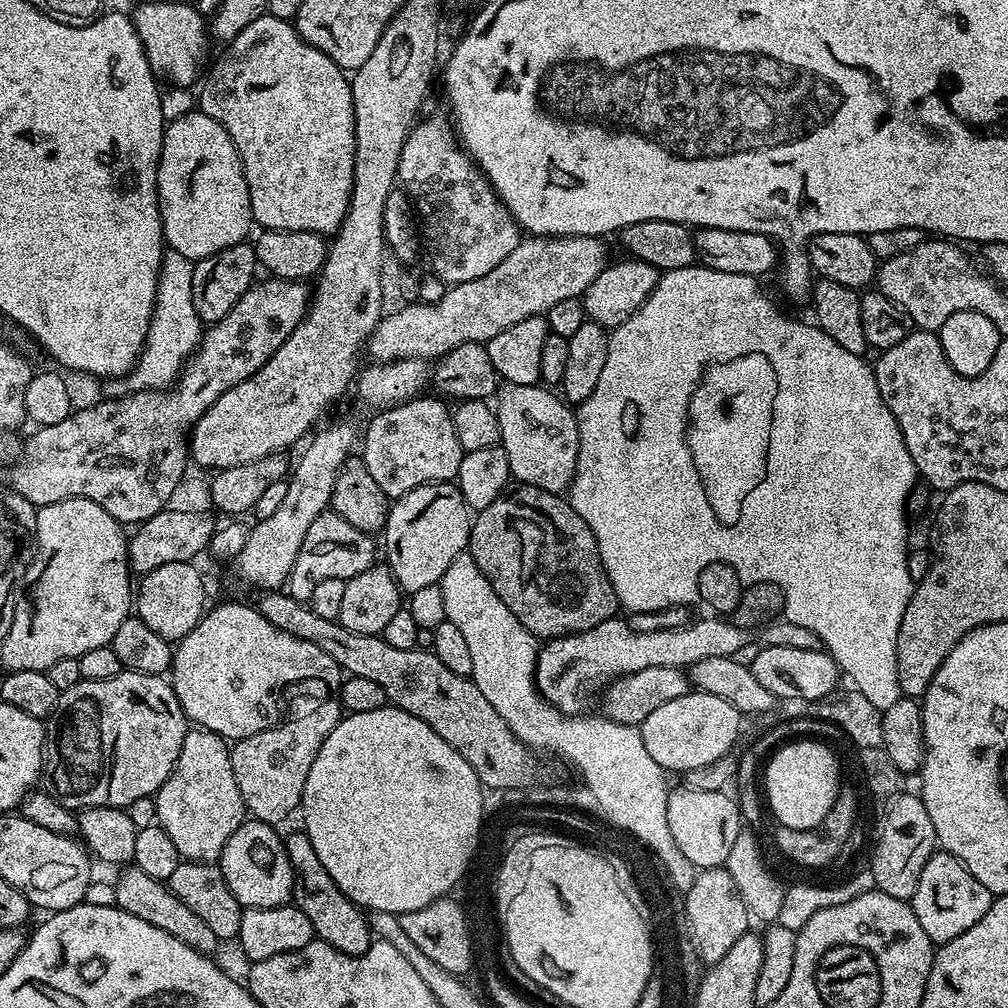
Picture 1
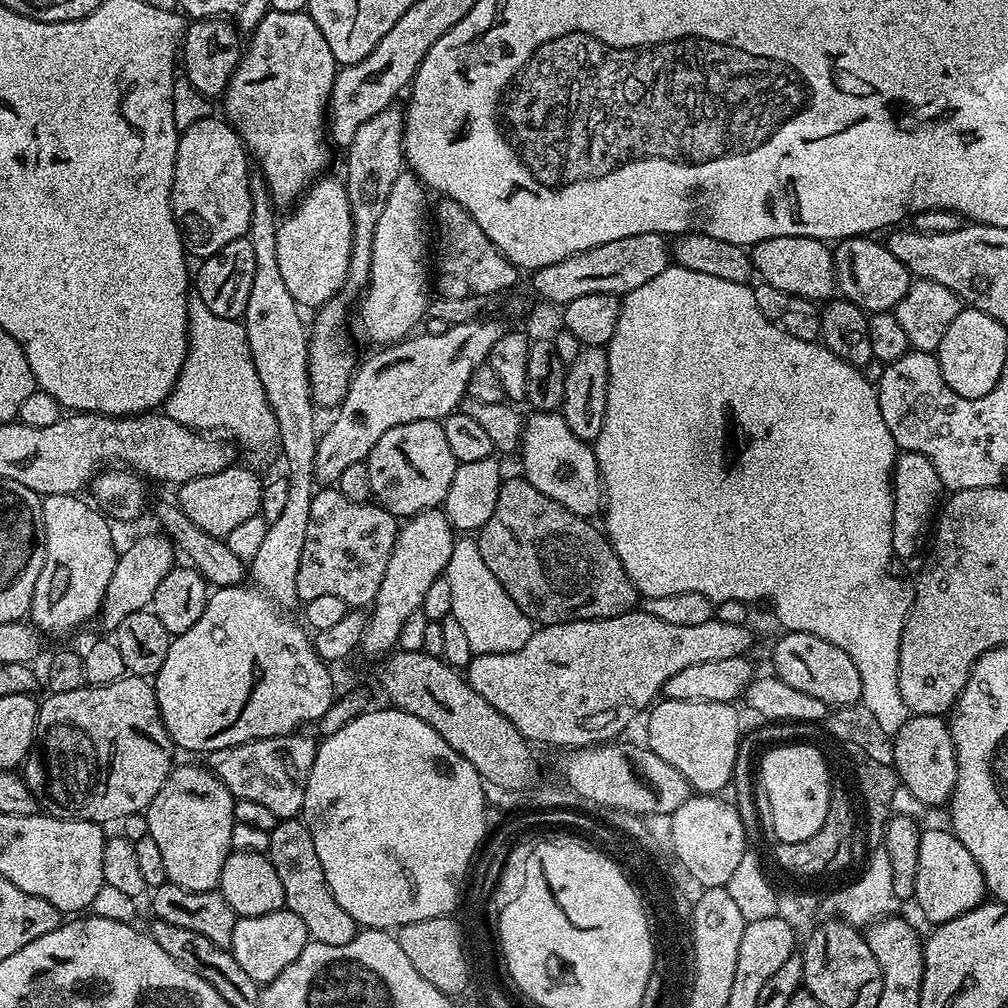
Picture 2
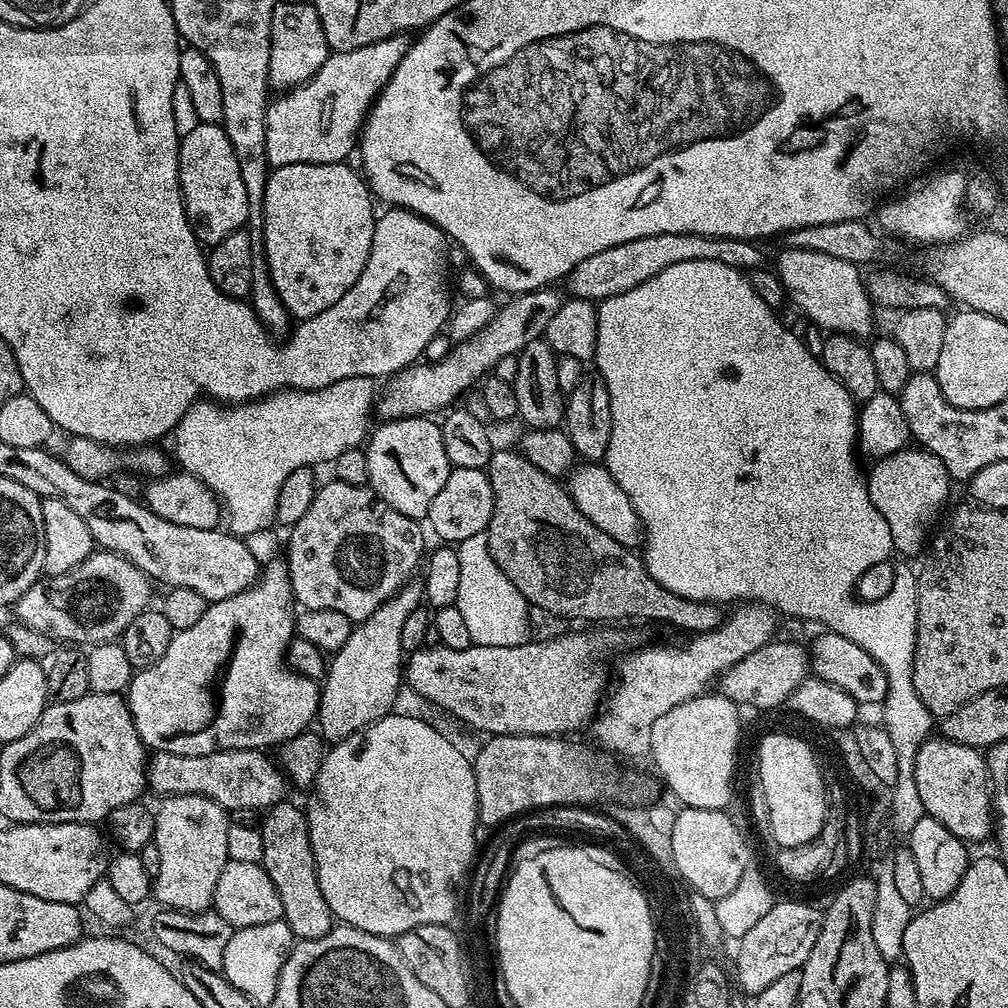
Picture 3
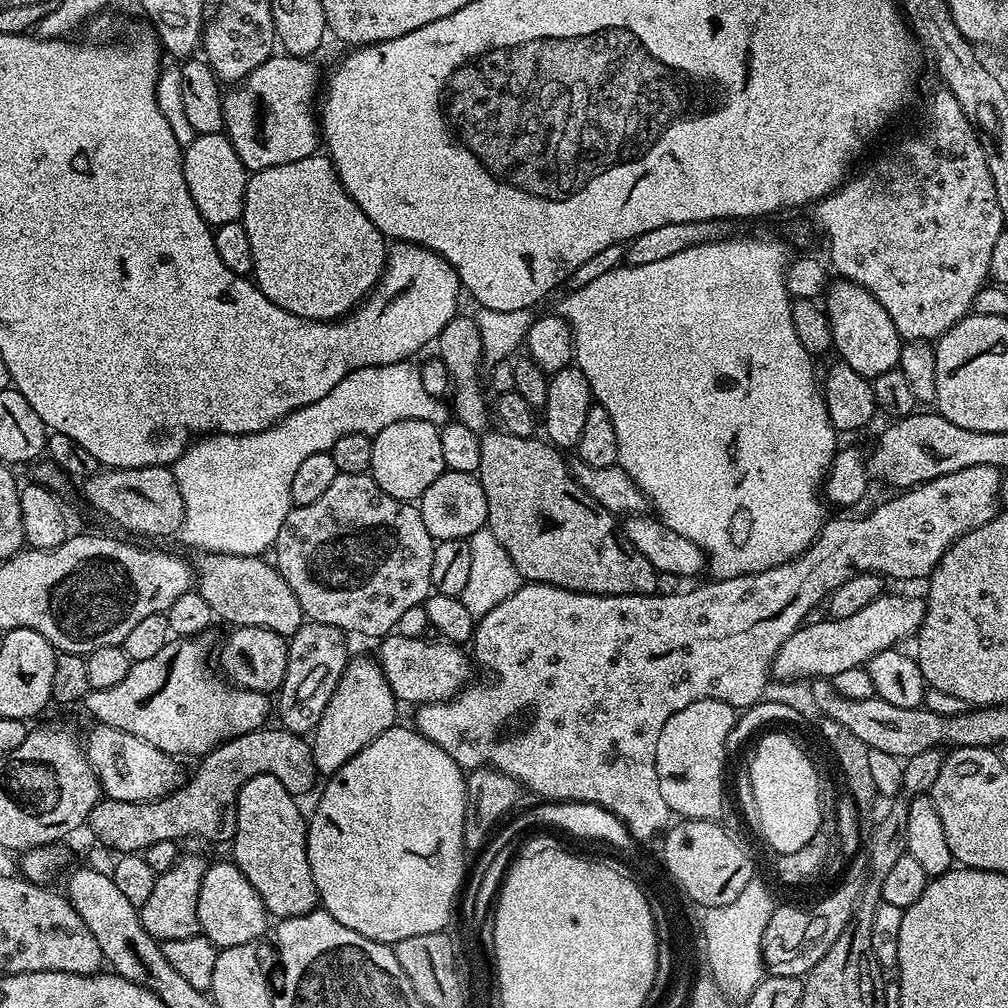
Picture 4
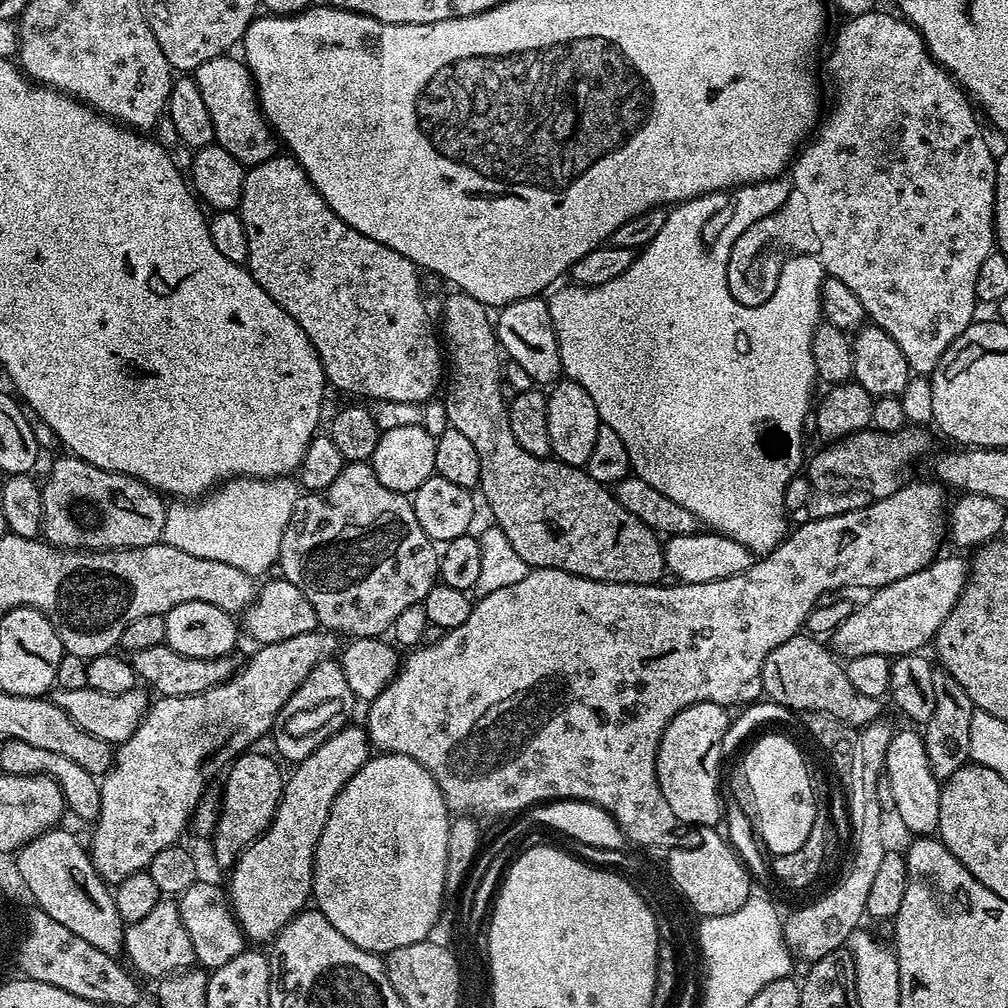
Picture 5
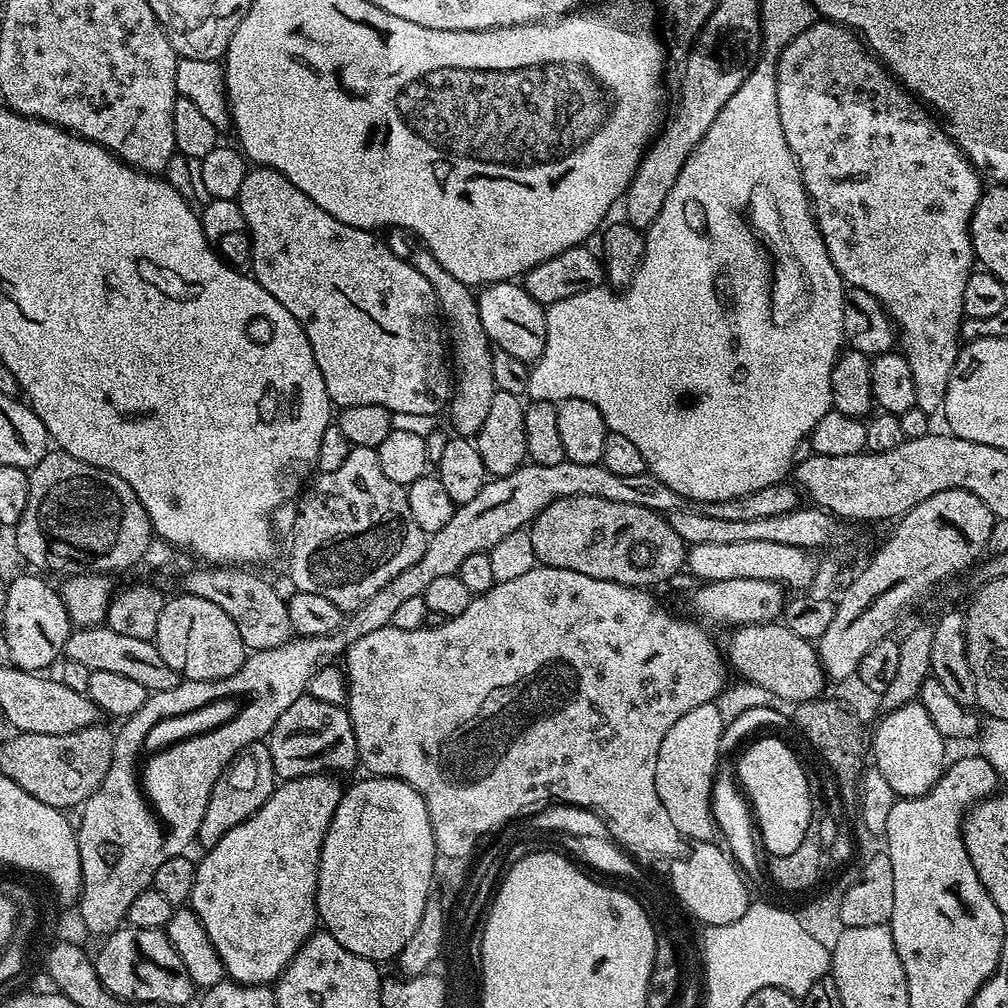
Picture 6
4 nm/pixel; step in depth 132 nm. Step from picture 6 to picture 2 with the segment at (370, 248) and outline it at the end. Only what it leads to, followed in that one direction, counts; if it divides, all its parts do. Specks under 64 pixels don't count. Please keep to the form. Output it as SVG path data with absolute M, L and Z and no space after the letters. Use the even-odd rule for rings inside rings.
M321 175L296 201L294 207L287 213L289 216L285 220L283 217L276 226L278 266L282 273L282 279L290 289L290 294L294 294L296 303L304 310L308 310L308 308L319 310L327 300L339 295L348 281L348 271L350 270L354 222L350 214L348 189L343 179L335 180L334 177L328 175Z

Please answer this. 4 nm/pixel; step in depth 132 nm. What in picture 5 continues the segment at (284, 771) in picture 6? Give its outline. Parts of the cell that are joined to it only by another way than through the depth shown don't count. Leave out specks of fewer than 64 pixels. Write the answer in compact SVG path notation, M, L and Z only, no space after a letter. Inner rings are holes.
M325 658L314 666L311 674L294 690L294 694L282 706L282 710L276 715L276 722L272 725L271 735L276 736L276 748L284 756L289 756L292 762L299 761L308 755L317 744L333 736L335 732L341 732L349 723L352 716L352 707L358 704L357 697L353 696L350 686L346 682L346 674L335 659Z

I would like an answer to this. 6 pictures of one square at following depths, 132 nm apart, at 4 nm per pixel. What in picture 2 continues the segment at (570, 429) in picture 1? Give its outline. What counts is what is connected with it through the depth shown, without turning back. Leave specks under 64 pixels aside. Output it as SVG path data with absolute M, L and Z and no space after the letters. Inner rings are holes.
M536 410L527 415L518 456L522 458L523 479L548 498L554 498L554 502L566 506L566 510L585 518L595 517L595 512L601 511L605 503L604 484L598 470L595 447L578 438L574 430L566 426L559 411Z

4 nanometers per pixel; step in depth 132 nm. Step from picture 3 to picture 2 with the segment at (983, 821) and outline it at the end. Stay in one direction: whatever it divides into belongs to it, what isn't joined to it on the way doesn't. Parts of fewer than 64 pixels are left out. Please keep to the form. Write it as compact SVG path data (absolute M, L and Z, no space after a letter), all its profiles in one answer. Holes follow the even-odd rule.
M913 716L892 737L894 762L899 783L906 791L914 794L918 802L925 806L931 804L947 805L958 778L958 762L952 741L951 727L944 716Z

